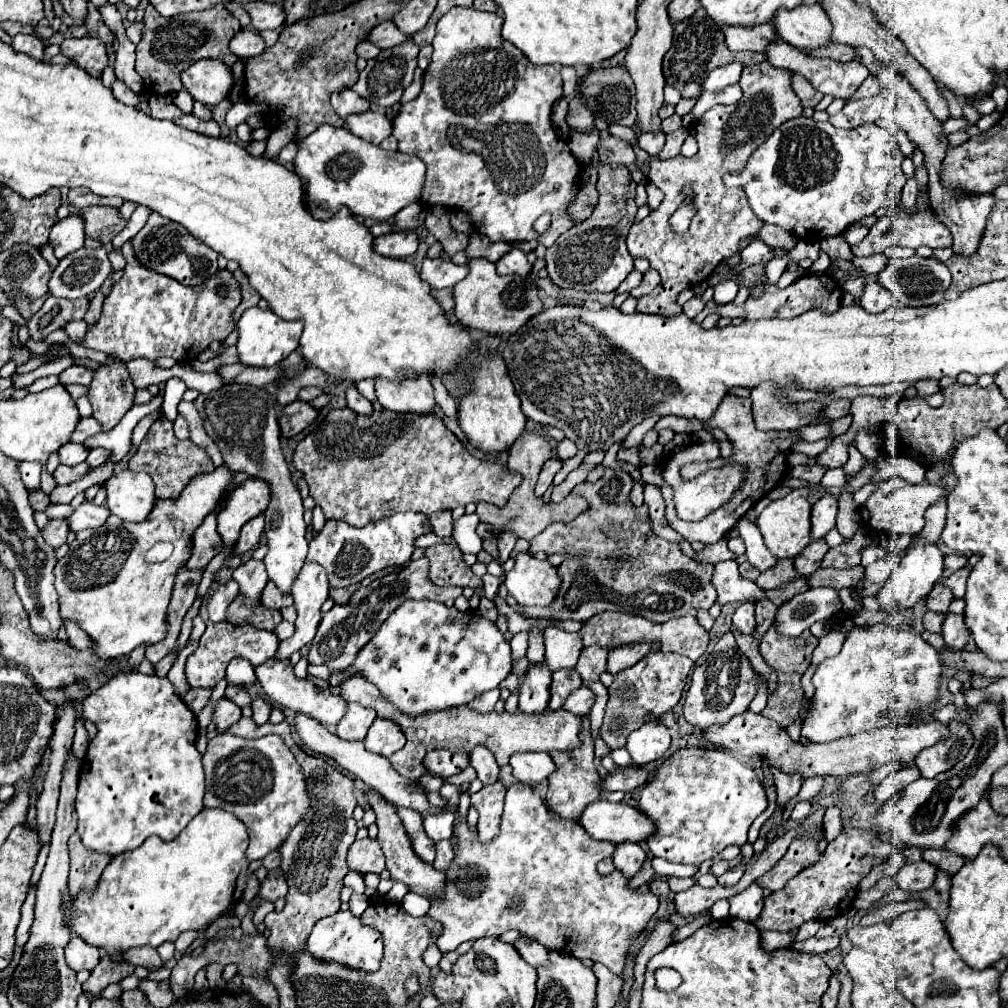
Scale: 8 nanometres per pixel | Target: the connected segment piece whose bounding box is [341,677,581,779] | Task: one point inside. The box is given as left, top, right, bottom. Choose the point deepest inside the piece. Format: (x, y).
(460, 729)

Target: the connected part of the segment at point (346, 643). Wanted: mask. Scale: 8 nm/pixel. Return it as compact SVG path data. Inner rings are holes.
M421 557L415 561L415 565L407 565L401 573L389 573L373 581L369 587L357 589L347 605L333 605L333 609L323 615L317 635L311 641L309 663L325 665L331 671L345 671L347 667L353 665L353 659L357 659L357 651L361 651L361 647L365 647L365 643L369 643L369 639L377 633L377 627L381 627L387 615L391 615L405 599L433 599L445 603L445 601L455 601L459 595L463 595L461 587L433 585L427 573L429 573L429 561L427 557Z

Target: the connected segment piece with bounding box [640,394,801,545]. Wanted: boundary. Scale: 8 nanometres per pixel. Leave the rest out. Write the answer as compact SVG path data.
M727 394L725 399L721 401L719 409L715 411L715 415L709 419L709 423L713 427L719 427L727 433L731 445L733 445L733 455L729 459L723 459L722 457L712 461L694 462L689 463L682 467L681 475L685 479L691 479L691 477L697 477L701 475L703 471L707 469L713 469L713 467L722 467L731 461L739 461L739 463L745 463L747 465L747 481L745 481L745 489L737 491L735 497L719 507L715 513L711 513L709 517L705 517L703 521L699 523L687 523L687 521L681 521L675 513L675 506L673 503L673 490L667 486L663 480L662 469L659 464L647 465L640 469L642 479L645 483L653 484L659 489L661 488L663 499L665 499L665 517L669 521L669 525L681 535L685 537L687 541L701 541L703 545L711 545L711 543L717 543L719 539L723 539L737 523L737 519L741 519L763 495L767 495L787 473L787 455L791 453L791 447L801 441L799 433L797 431L759 431L755 429L755 421L753 421L753 411L751 411L751 399L743 399L733 394Z

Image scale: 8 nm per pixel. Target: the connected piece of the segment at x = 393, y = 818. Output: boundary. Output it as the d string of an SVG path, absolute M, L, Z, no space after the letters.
M365 789L363 795L365 795L367 805L369 805L369 807L375 811L375 815L377 815L379 843L381 843L383 853L385 853L385 857L387 857L387 869L391 871L391 879L407 883L407 887L409 887L411 893L417 893L417 895L423 895L423 897L433 897L435 891L441 891L441 889L445 887L445 875L443 875L441 871L433 869L429 863L423 863L423 861L415 855L415 851L413 851L413 847L411 847L411 841L409 841L409 837L407 837L405 827L403 827L401 819L397 817L395 807L393 807L387 799L381 799L381 795L379 795L377 791L373 791L373 789Z

